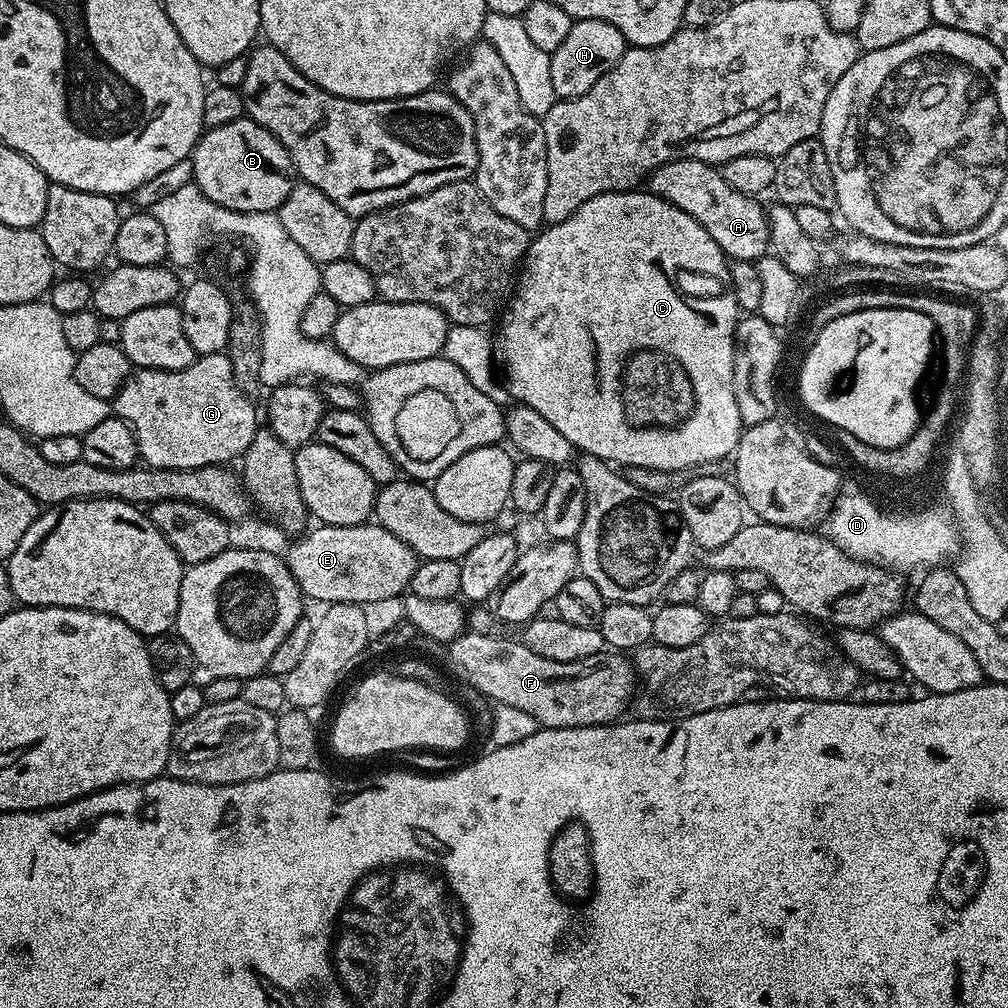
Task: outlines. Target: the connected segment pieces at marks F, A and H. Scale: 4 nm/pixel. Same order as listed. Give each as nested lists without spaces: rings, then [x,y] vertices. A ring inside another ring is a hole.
[[[465,631],[463,636],[447,645],[446,652],[452,664],[481,692],[496,704],[514,706],[530,714],[545,728],[593,728],[599,724],[617,723],[625,715],[638,692],[638,677],[627,655],[615,650],[605,650],[578,662],[550,662],[550,658],[538,658],[534,650],[526,650],[519,639],[507,640],[504,634],[483,636]]]
[[[675,160],[655,168],[646,181],[647,191],[678,206],[708,231],[729,261],[760,259],[769,251],[768,213],[755,196],[735,192],[719,167],[701,160]]]
[[[577,20],[570,26],[570,34],[562,41],[562,46],[550,54],[550,79],[554,85],[554,94],[561,100],[586,94],[602,74],[614,70],[626,51],[624,35],[610,22],[597,20]]]

